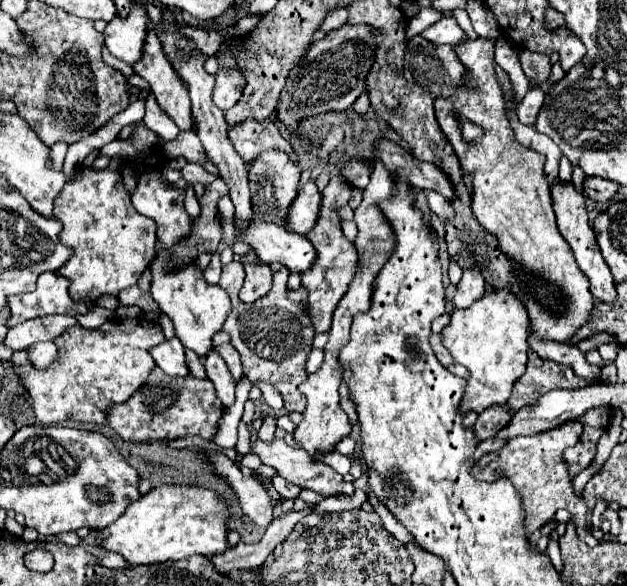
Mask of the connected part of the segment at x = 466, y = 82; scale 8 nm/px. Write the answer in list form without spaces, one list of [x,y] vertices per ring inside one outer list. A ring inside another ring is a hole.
[[[489,38],[465,40],[457,44],[455,54],[465,66],[463,82],[457,94],[449,98],[435,98],[435,118],[459,156],[463,174],[473,178],[473,214],[487,232],[495,234],[501,250],[535,276],[555,284],[563,292],[561,312],[541,308],[539,302],[527,298],[527,312],[531,318],[531,330],[537,338],[571,342],[573,334],[589,320],[593,310],[593,296],[589,292],[587,276],[575,262],[575,256],[557,230],[555,212],[551,204],[551,188],[543,174],[545,156],[515,140],[515,132],[509,126],[507,102],[497,74],[493,68],[495,42]],[[459,118],[465,118],[483,128],[479,140],[467,142],[459,132]]]

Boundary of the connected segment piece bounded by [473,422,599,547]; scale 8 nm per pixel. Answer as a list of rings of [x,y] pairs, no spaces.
[[[567,422],[559,428],[553,428],[551,432],[541,432],[539,436],[517,436],[517,438],[511,438],[501,450],[485,454],[473,466],[475,480],[491,482],[491,480],[499,480],[499,476],[505,476],[507,480],[511,480],[511,484],[515,484],[515,488],[523,500],[527,538],[531,538],[543,524],[547,524],[559,508],[567,508],[576,522],[579,539],[590,547],[599,544],[599,541],[586,530],[587,506],[585,506],[585,500],[581,496],[573,494],[573,484],[569,480],[567,464],[563,462],[563,450],[569,446],[575,446],[581,432],[583,432],[581,424]]]

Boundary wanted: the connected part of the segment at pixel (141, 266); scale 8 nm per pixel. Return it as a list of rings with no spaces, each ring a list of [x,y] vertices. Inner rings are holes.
[[[81,166],[81,174],[73,180],[69,180],[63,186],[63,192],[55,198],[55,216],[61,220],[63,230],[59,232],[59,242],[73,250],[71,260],[59,268],[59,276],[69,280],[69,294],[75,302],[97,302],[101,294],[113,294],[117,296],[123,288],[129,288],[137,284],[143,270],[149,266],[149,262],[155,258],[155,232],[157,224],[155,220],[141,216],[131,206],[131,196],[127,194],[121,174],[113,168],[97,170],[93,166]]]

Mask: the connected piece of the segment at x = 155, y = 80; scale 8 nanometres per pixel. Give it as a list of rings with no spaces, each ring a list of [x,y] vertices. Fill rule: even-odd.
[[[153,24],[147,26],[147,52],[143,52],[143,60],[139,60],[139,64],[133,64],[133,72],[149,82],[159,106],[171,116],[171,120],[179,126],[179,130],[191,130],[193,118],[191,118],[191,100],[189,100],[187,88],[181,82],[181,78],[177,76],[177,72],[173,70],[173,64],[167,60]]]

